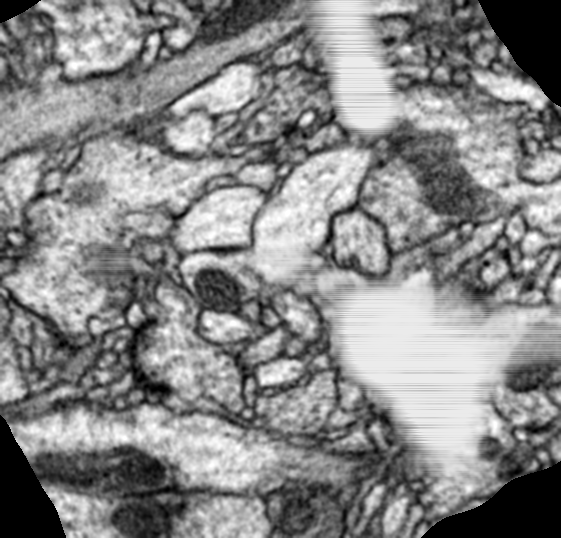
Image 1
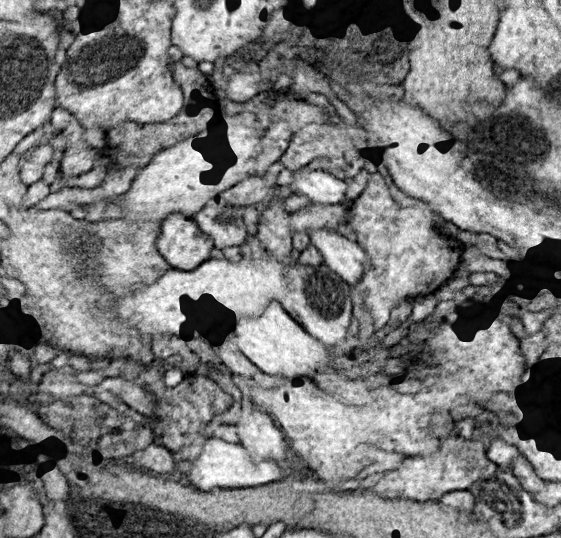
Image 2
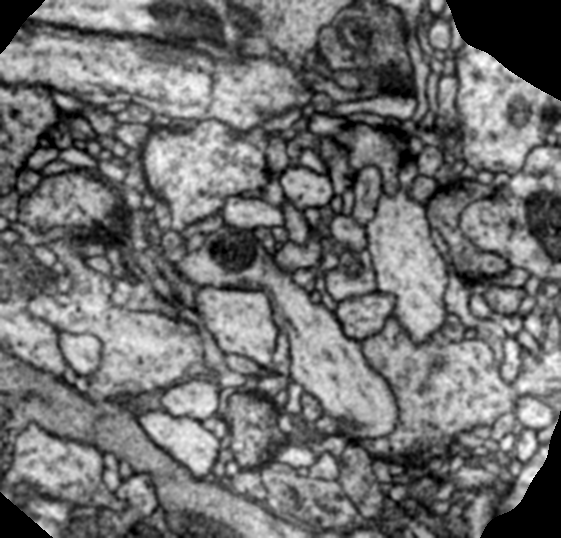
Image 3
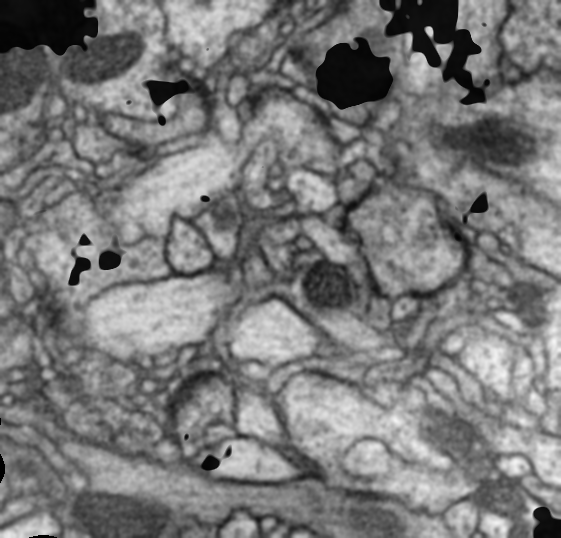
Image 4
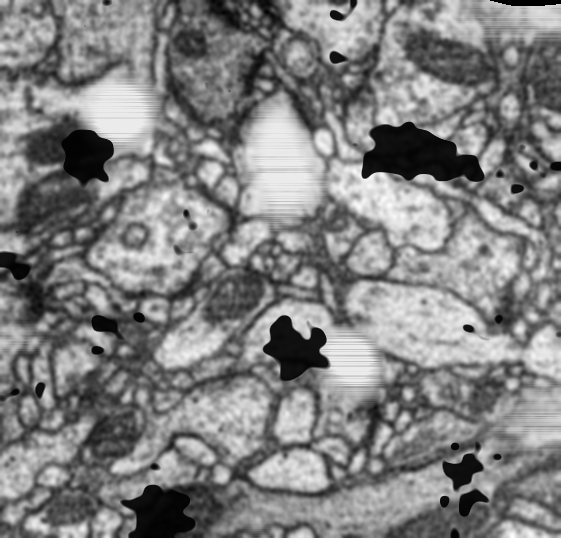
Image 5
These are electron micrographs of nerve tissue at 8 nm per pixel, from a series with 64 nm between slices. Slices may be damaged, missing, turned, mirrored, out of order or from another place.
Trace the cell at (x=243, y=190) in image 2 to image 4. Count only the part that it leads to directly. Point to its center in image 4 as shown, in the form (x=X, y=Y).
(x=266, y=200)

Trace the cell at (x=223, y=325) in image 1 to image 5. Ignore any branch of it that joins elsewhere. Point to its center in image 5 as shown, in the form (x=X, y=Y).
(x=246, y=236)

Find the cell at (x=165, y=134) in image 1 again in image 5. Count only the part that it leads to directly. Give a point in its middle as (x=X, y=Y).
(x=296, y=419)

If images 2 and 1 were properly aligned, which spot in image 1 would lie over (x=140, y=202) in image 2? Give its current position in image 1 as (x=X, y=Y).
(x=420, y=268)

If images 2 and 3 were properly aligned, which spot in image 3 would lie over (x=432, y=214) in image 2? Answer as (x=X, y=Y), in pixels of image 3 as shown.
(x=198, y=124)

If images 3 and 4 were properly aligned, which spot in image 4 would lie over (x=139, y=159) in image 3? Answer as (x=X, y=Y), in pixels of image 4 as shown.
(x=458, y=278)

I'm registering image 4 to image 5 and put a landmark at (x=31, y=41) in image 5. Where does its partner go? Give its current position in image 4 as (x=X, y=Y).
(x=527, y=44)

